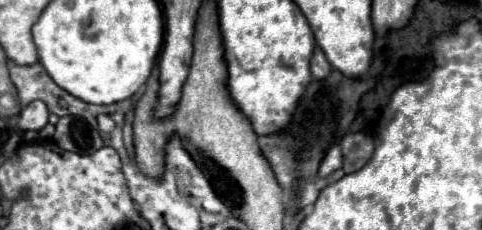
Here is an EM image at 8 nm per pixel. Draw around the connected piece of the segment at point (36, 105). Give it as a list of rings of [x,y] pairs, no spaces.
[[[35,100],[31,104],[27,104],[25,108],[21,108],[21,114],[19,114],[19,130],[27,132],[27,130],[35,130],[39,132],[45,124],[47,124],[47,106],[41,102],[41,100]]]

